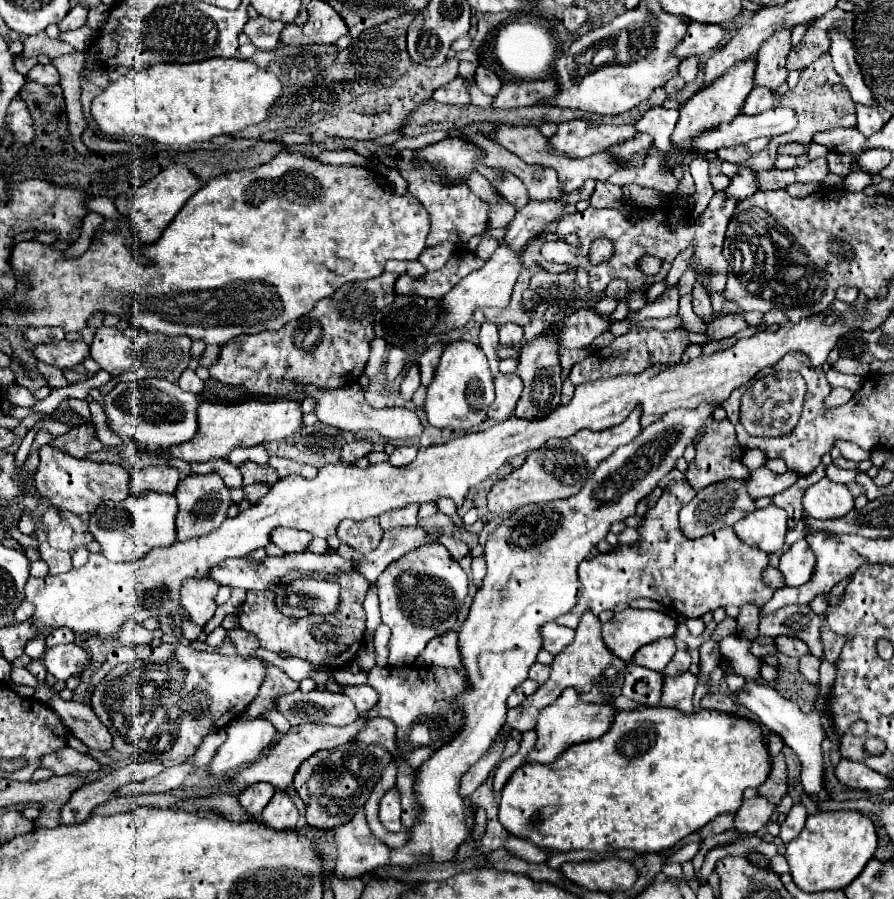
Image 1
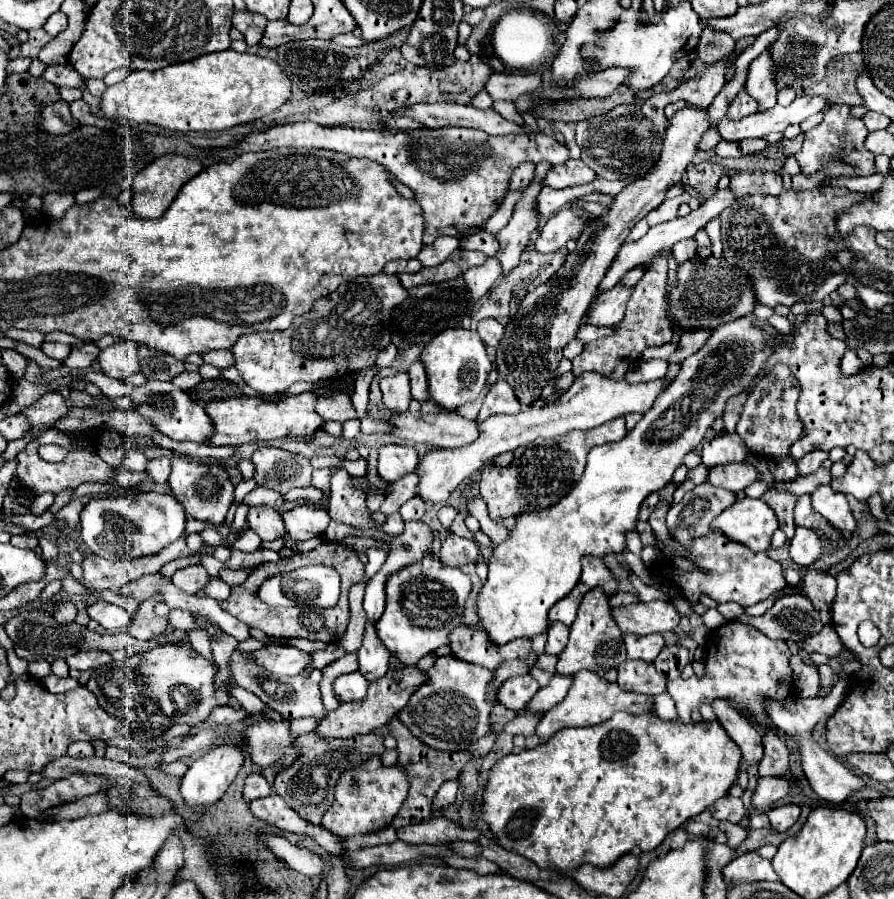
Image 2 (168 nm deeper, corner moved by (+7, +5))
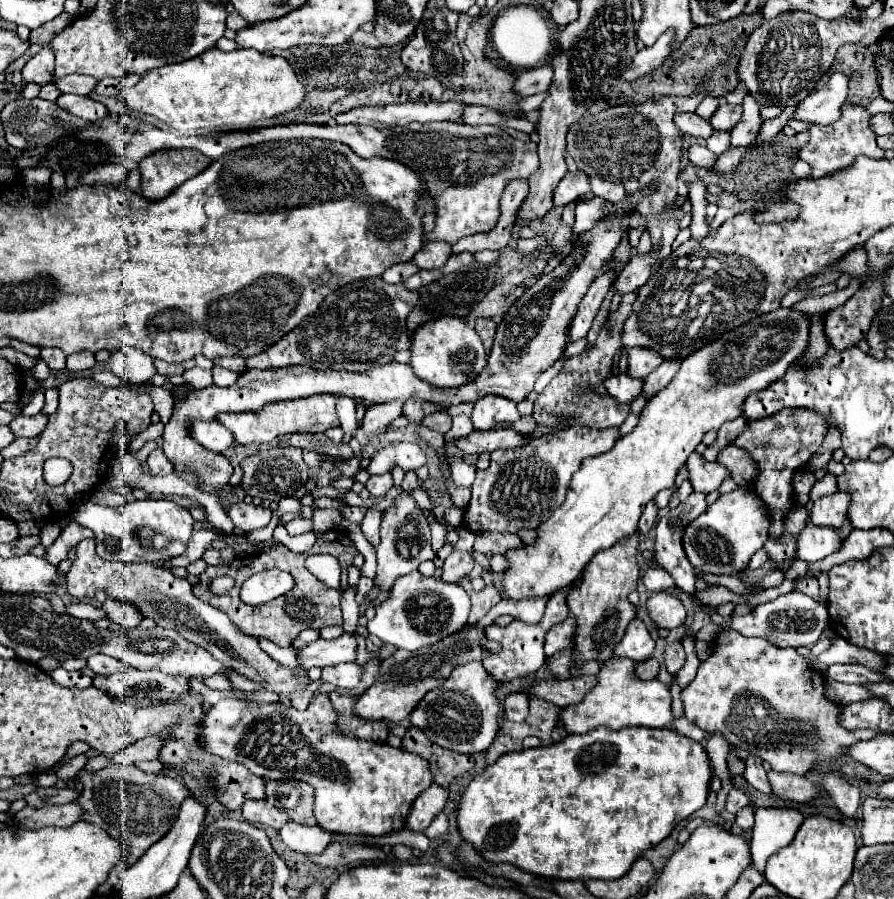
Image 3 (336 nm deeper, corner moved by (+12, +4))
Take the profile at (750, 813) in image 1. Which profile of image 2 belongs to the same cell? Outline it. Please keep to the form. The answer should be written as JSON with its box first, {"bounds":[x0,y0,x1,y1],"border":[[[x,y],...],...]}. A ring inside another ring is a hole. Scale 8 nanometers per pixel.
{"bounds":[747,777,789,815],"border":[[[759,777],[759,783],[751,795],[751,807],[747,815],[767,813],[771,805],[789,793],[789,779],[785,777]]]}

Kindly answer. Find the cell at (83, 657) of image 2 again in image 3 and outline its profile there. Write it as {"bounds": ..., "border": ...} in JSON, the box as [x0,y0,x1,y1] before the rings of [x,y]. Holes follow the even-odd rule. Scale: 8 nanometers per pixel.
{"bounds":[88,654,124,676],"border":[[[94,654],[88,658],[88,668],[94,672],[94,674],[102,674],[102,676],[108,676],[108,674],[116,674],[124,668],[124,664],[112,656],[104,656],[104,654]]]}

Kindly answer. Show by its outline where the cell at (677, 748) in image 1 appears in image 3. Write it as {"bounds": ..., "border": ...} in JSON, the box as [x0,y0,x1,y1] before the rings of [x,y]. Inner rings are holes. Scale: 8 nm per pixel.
{"bounds":[456,728,710,880],"border":[[[596,728],[584,736],[566,736],[558,744],[542,746],[542,748],[532,748],[532,750],[520,750],[520,752],[510,752],[504,754],[496,760],[496,764],[484,768],[482,774],[478,774],[462,794],[460,806],[458,806],[458,818],[456,826],[464,842],[472,844],[476,852],[490,864],[500,864],[508,862],[518,866],[524,872],[532,872],[540,878],[548,880],[618,880],[622,878],[630,868],[632,862],[636,862],[642,852],[654,848],[660,844],[664,838],[670,836],[674,826],[688,818],[692,812],[702,808],[706,804],[706,794],[710,788],[710,762],[704,746],[700,742],[694,742],[674,730],[668,728],[622,728],[622,730],[610,730],[610,728]]]}

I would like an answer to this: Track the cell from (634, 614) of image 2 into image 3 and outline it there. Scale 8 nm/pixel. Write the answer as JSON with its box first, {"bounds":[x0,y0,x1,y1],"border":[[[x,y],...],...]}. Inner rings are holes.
{"bounds":[648,592,684,628],"border":[[[656,592],[648,600],[648,612],[658,628],[676,628],[684,624],[684,604],[682,600],[672,592]]]}

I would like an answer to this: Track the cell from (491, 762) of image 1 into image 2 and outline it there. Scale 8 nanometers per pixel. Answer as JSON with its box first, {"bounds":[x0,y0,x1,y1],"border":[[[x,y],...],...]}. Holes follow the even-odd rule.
{"bounds":[433,779,459,809],"border":[[[451,779],[451,781],[445,781],[435,799],[433,799],[433,809],[445,809],[449,807],[451,803],[455,803],[455,797],[457,797],[457,789],[459,789],[459,781],[457,779]]]}

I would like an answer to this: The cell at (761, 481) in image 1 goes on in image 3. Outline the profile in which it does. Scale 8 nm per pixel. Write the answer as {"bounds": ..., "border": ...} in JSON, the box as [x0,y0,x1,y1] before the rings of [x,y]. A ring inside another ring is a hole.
{"bounds":[686,452,728,492],"border":[[[692,452],[692,456],[686,462],[690,484],[696,492],[712,492],[720,486],[720,482],[728,476],[728,470],[718,462],[706,462],[698,452]]]}

